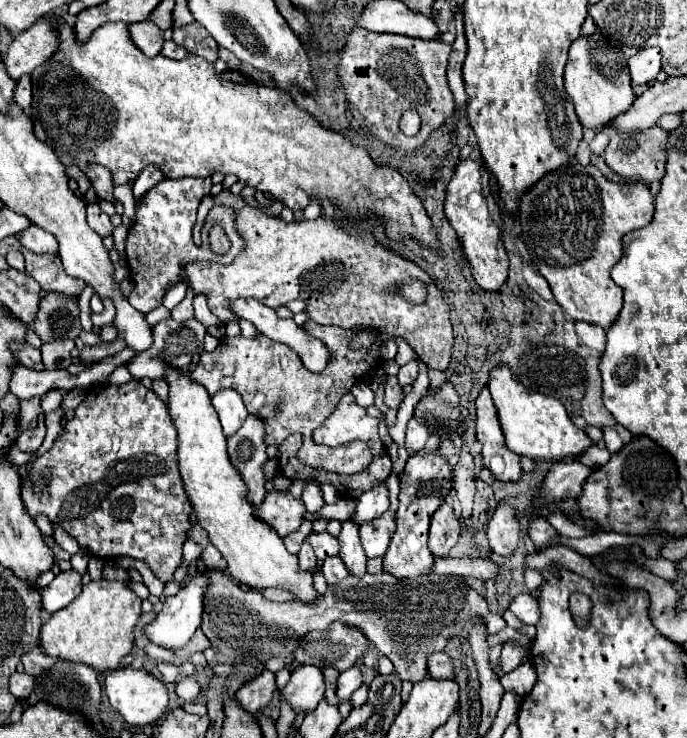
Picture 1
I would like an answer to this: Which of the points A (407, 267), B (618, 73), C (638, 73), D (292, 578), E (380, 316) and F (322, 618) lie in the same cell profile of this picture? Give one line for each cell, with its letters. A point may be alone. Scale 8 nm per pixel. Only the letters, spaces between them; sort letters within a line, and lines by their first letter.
A E
B
C
D
F

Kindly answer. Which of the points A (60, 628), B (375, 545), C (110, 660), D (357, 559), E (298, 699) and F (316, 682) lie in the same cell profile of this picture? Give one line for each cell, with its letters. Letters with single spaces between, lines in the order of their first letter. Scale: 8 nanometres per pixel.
A C
B
D
E F

